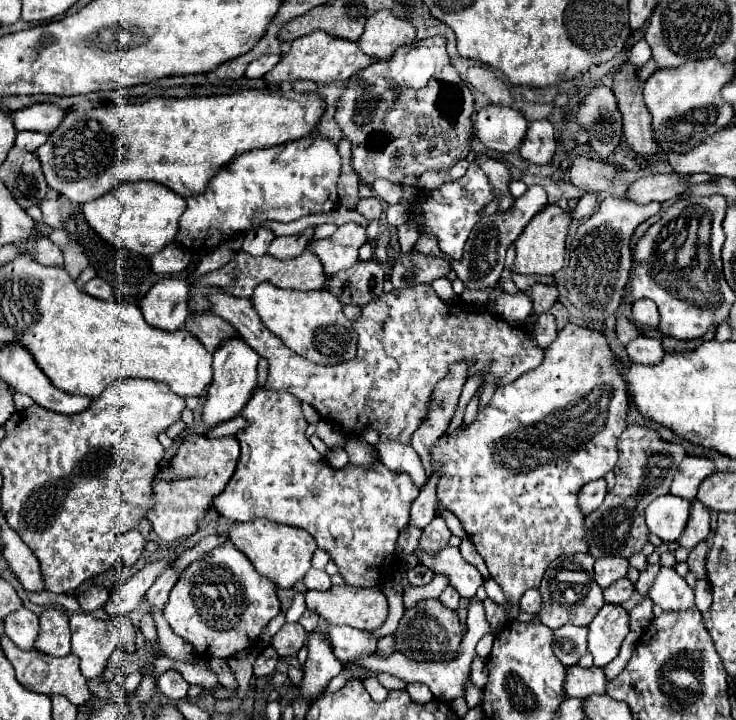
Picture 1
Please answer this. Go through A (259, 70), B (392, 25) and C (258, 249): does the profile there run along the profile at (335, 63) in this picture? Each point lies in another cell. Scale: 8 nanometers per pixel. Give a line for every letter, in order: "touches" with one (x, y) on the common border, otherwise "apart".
A: touches (273, 67)
B: touches (366, 53)
C: apart

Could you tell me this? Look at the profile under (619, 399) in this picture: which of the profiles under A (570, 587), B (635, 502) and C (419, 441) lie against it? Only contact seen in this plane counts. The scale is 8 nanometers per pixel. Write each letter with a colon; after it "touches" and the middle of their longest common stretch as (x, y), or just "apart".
A: touches (556, 558)
B: touches (618, 448)
C: touches (432, 448)

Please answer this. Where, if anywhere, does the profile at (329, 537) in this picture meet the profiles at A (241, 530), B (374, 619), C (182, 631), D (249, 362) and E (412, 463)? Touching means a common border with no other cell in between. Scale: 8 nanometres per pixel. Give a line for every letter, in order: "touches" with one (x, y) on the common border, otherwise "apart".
A: touches (283, 524)
B: touches (354, 585)
C: apart
D: touches (247, 402)
E: touches (400, 471)

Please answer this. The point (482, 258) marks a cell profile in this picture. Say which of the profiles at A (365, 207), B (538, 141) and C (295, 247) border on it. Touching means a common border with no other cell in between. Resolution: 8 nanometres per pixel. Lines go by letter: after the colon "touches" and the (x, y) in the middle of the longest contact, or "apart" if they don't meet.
A: apart
B: apart
C: apart

